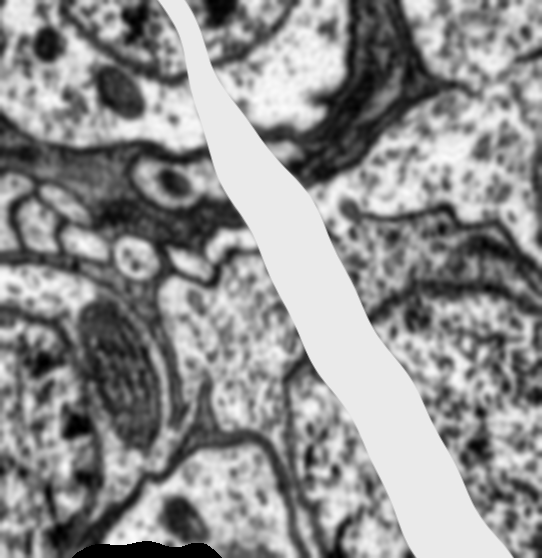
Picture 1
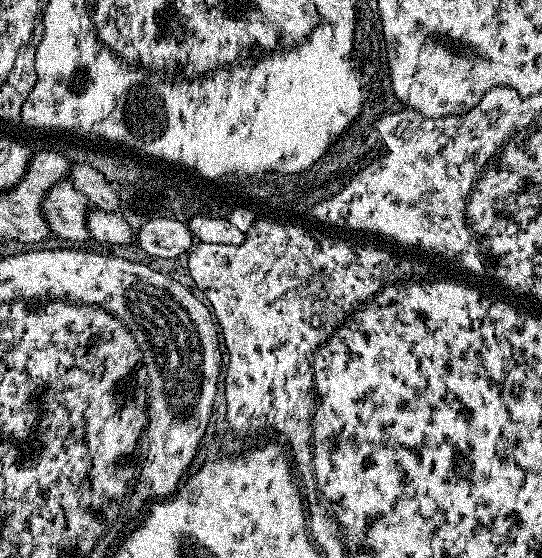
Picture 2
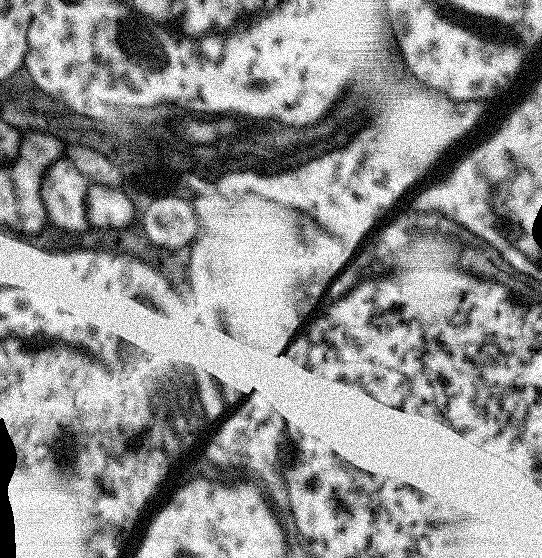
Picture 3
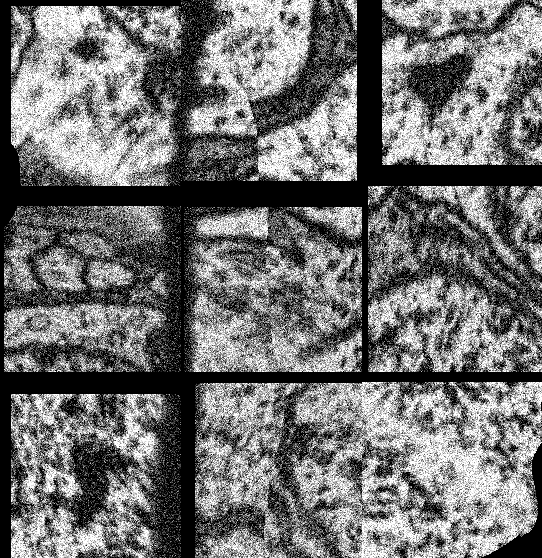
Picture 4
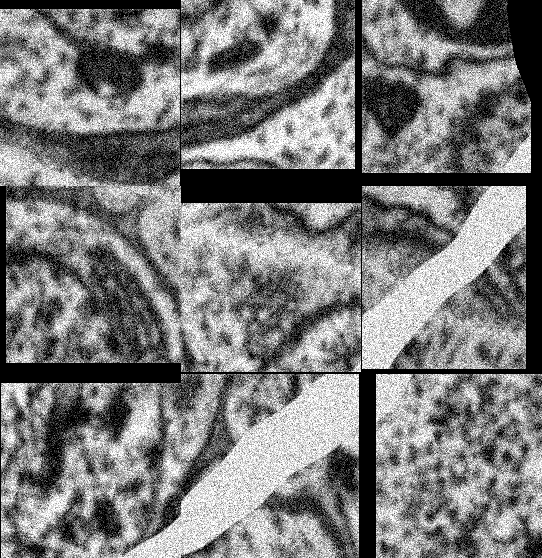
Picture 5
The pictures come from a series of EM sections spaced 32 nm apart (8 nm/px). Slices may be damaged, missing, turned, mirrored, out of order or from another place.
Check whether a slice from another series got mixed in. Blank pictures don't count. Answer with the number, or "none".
none

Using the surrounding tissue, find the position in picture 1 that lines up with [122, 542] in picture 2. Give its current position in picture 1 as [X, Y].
[113, 526]

